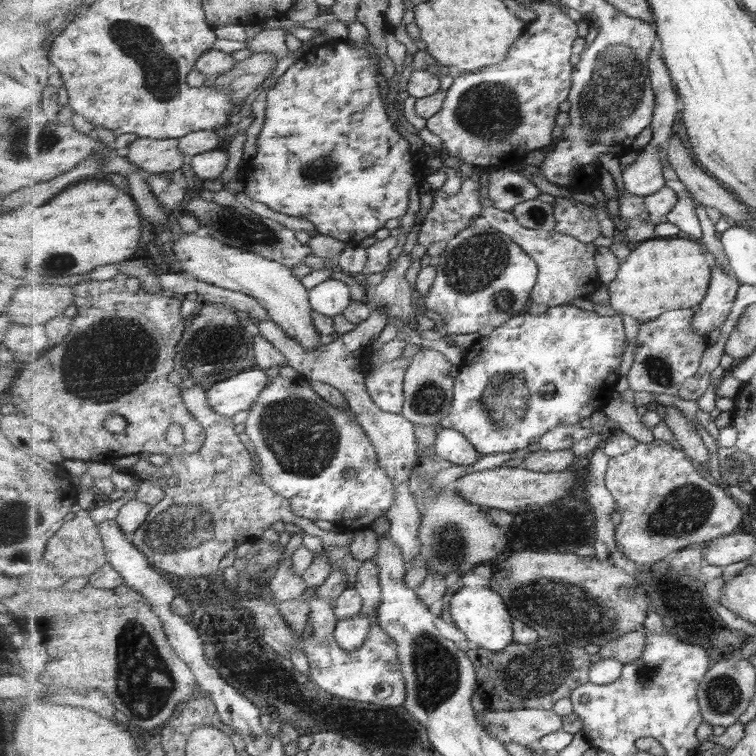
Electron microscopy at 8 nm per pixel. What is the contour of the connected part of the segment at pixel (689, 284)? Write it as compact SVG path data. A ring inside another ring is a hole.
M655 238L645 241L623 260L619 276L609 284L610 304L619 314L632 316L642 324L669 310L698 308L712 284L712 264L701 241L691 238Z

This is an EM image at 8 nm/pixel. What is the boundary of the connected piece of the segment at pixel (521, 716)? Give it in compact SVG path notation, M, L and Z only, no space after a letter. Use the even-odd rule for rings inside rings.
M485 707L476 716L493 738L528 747L537 746L541 738L563 728L563 718L553 709L493 710Z

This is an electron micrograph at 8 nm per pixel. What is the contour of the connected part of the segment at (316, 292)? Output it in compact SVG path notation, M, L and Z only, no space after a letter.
M327 279L309 290L312 310L321 315L337 316L351 304L351 287L335 279Z

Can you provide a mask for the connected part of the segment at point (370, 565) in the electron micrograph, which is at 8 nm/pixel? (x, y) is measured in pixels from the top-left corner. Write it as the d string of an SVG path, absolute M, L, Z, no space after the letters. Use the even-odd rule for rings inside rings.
M374 559L365 561L358 574L355 588L364 599L364 610L371 616L372 626L380 624L378 608L382 602L382 586L379 578L380 567Z

